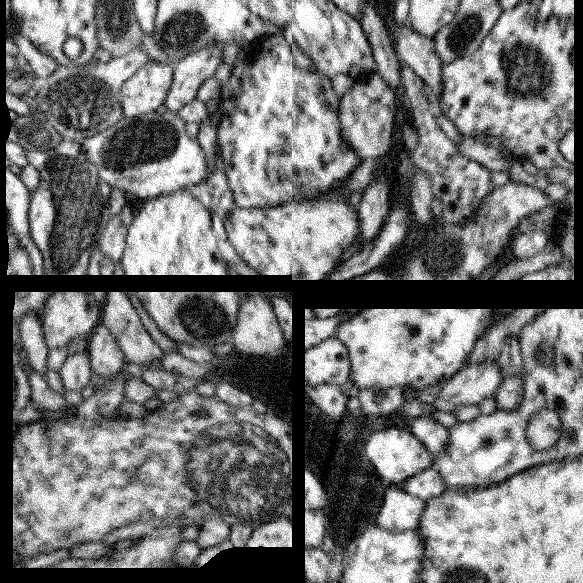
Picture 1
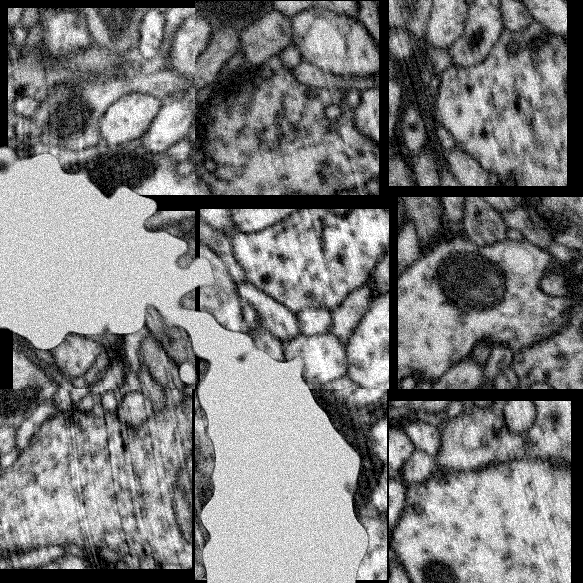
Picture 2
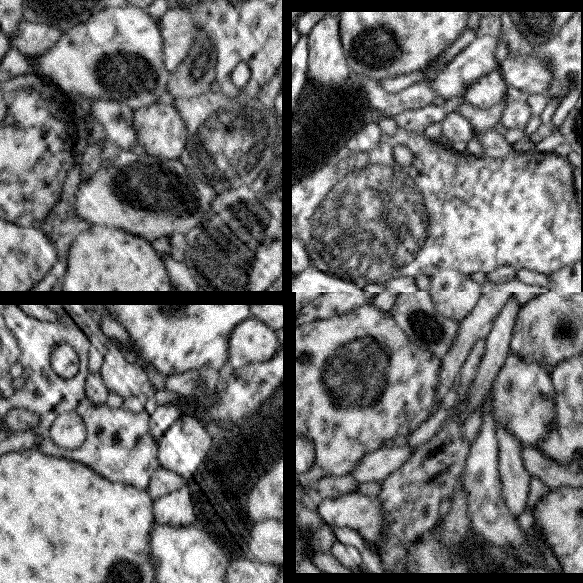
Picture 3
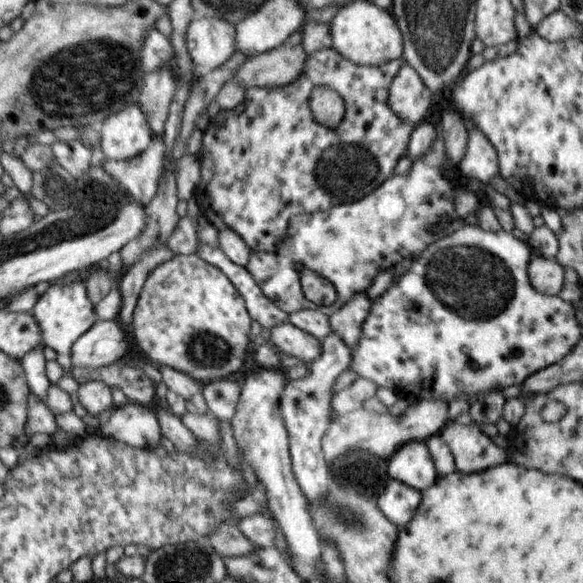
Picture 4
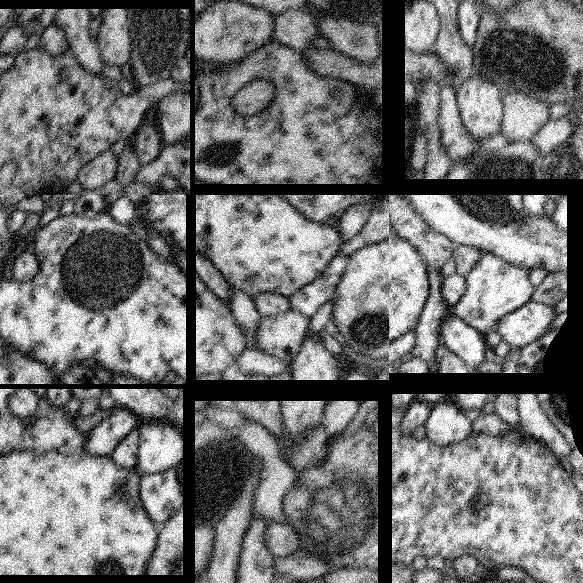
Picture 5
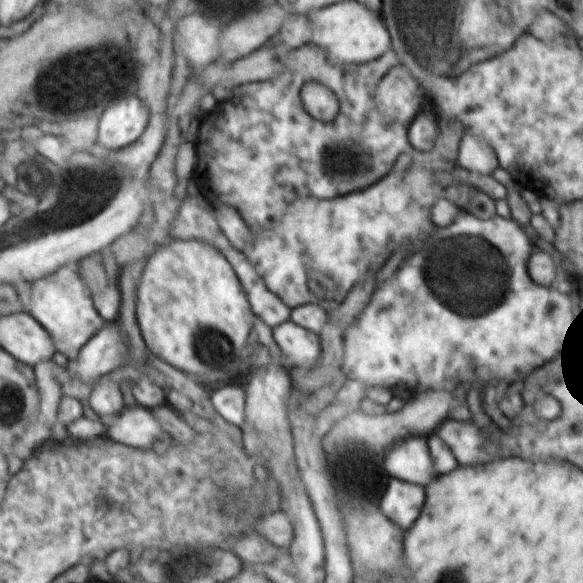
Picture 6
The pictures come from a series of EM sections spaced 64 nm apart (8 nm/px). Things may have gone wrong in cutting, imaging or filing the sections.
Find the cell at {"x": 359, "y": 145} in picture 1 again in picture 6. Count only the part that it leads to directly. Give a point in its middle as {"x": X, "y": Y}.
{"x": 398, "y": 97}

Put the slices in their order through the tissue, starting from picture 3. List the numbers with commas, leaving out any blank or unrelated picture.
3, 1, 2, 5, 6, 4

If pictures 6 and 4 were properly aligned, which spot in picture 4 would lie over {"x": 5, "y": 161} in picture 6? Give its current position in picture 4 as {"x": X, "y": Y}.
{"x": 19, "y": 168}

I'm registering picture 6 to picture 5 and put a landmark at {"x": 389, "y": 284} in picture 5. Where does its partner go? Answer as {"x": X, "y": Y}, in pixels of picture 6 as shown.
{"x": 173, "y": 297}

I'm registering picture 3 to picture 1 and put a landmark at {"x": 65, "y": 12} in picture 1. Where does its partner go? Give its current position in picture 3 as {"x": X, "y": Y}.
{"x": 246, "y": 36}

